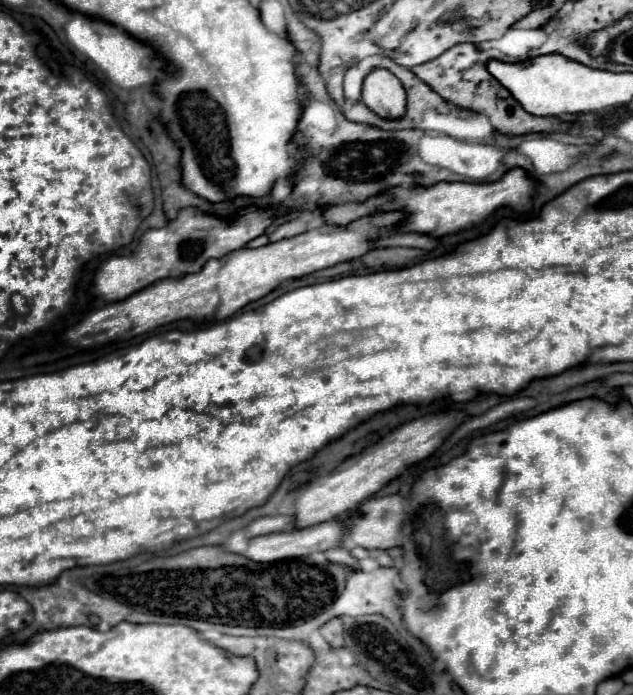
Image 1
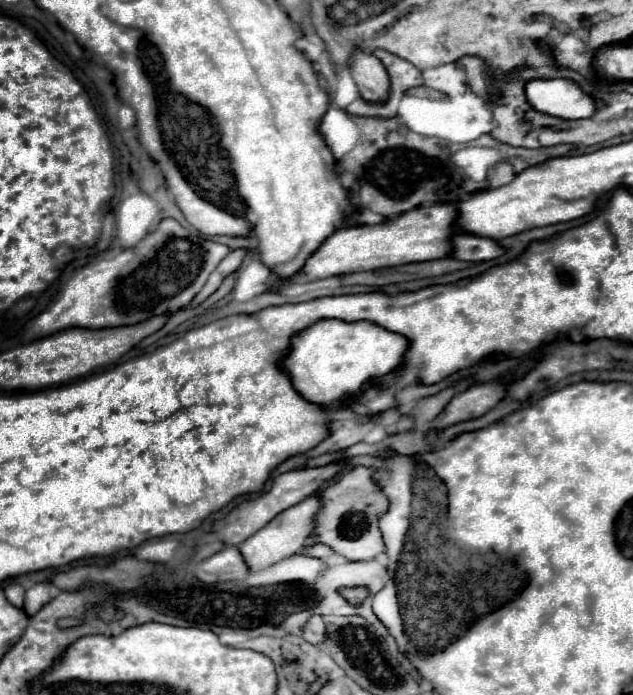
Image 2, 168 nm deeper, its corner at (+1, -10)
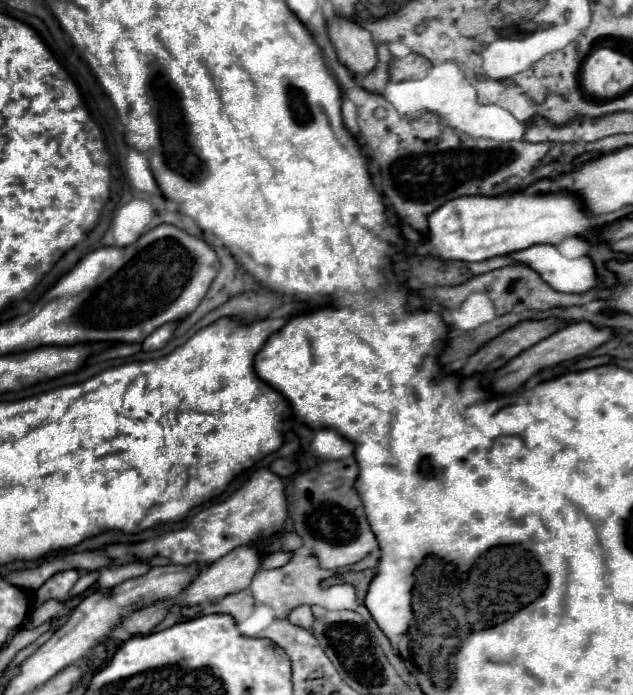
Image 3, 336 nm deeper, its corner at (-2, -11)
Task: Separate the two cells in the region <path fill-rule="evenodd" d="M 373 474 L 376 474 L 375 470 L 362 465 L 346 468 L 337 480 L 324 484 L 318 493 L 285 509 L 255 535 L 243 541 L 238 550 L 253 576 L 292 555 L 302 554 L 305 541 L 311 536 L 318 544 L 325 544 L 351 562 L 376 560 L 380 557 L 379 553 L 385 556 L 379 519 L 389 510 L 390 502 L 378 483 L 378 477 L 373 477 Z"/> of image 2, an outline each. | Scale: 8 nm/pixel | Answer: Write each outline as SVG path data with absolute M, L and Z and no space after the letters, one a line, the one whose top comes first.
M362 465L346 468L337 480L324 484L318 492L320 507L315 513L315 528L312 537L318 544L325 544L351 562L379 559L386 554L386 548L379 530L379 519L389 510L390 502L373 477L375 470Z
M318 493L309 495L309 498L303 499L297 505L293 505L293 507L289 507L275 516L269 523L265 524L265 527L240 544L238 550L241 551L242 558L245 558L245 564L249 566L253 576L279 561L304 552L307 537L311 537L314 533L315 513L318 512L319 507Z

